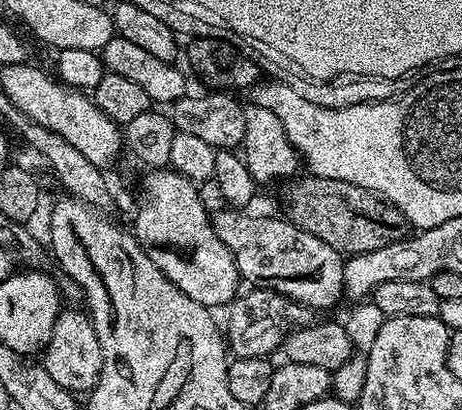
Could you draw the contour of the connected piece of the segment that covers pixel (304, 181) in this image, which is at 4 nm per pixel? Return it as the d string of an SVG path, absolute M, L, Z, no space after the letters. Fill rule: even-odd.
M300 175L288 187L284 193L287 220L293 221L299 229L310 231L310 235L322 239L322 243L330 243L330 247L342 255L378 251L378 247L403 241L409 236L408 221L394 205L354 183Z

